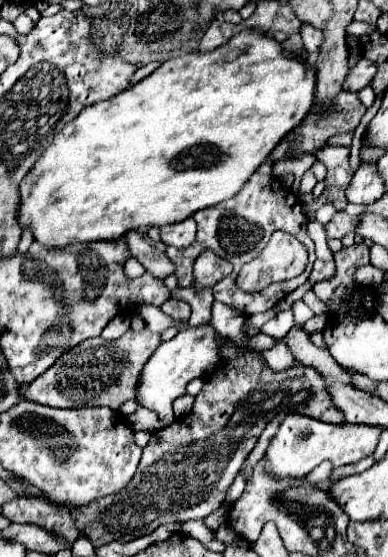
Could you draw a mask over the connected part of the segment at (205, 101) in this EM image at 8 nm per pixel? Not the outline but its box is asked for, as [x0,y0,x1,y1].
[20,29,316,248]

